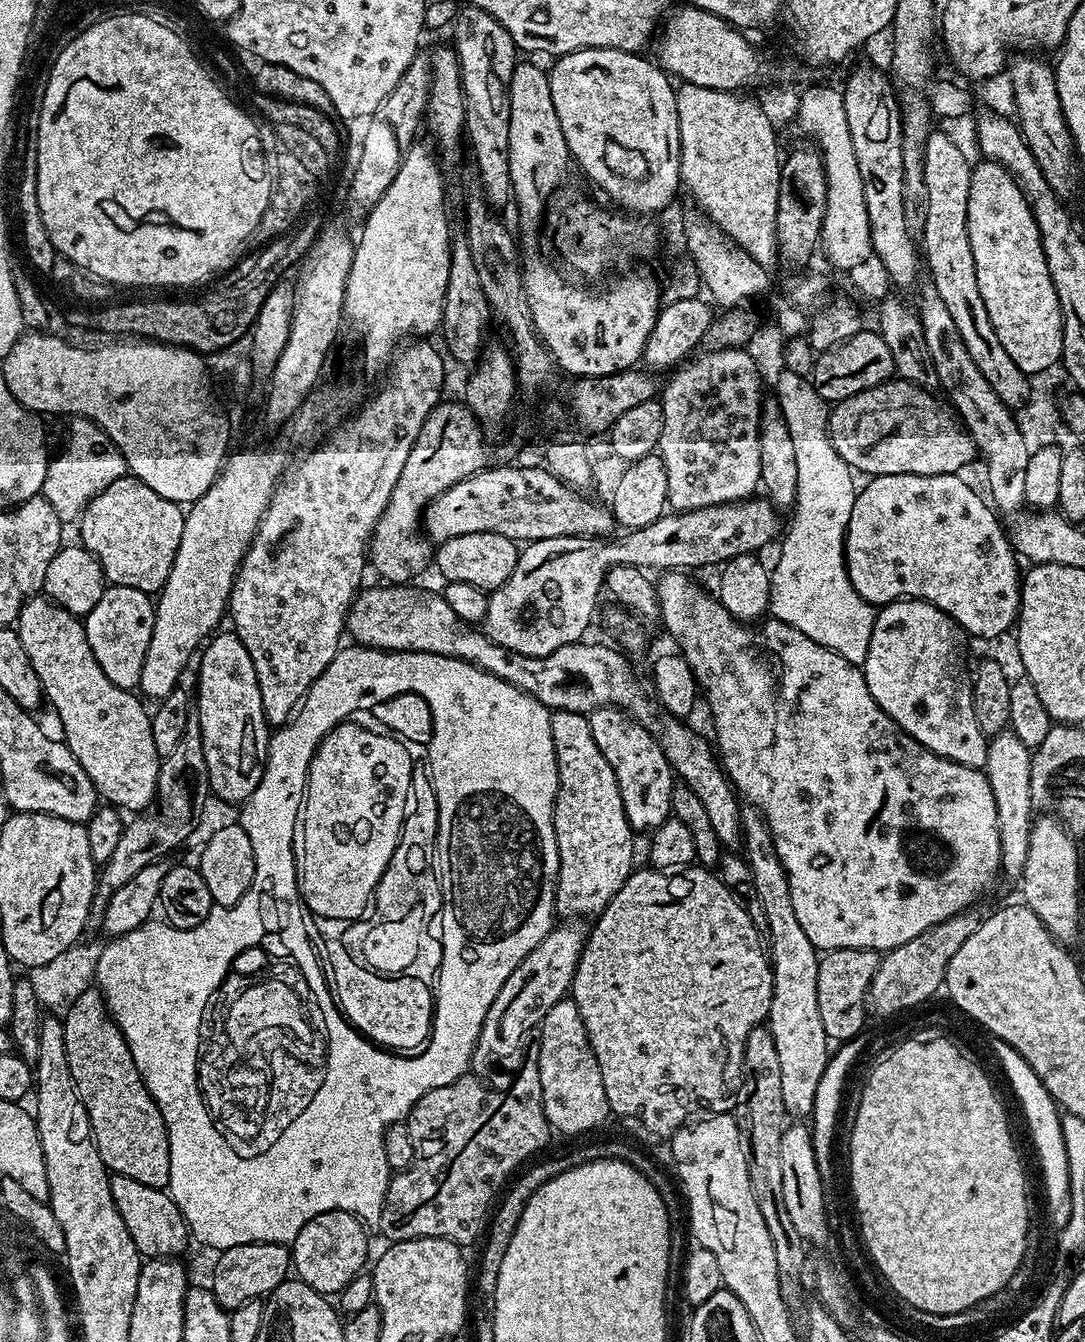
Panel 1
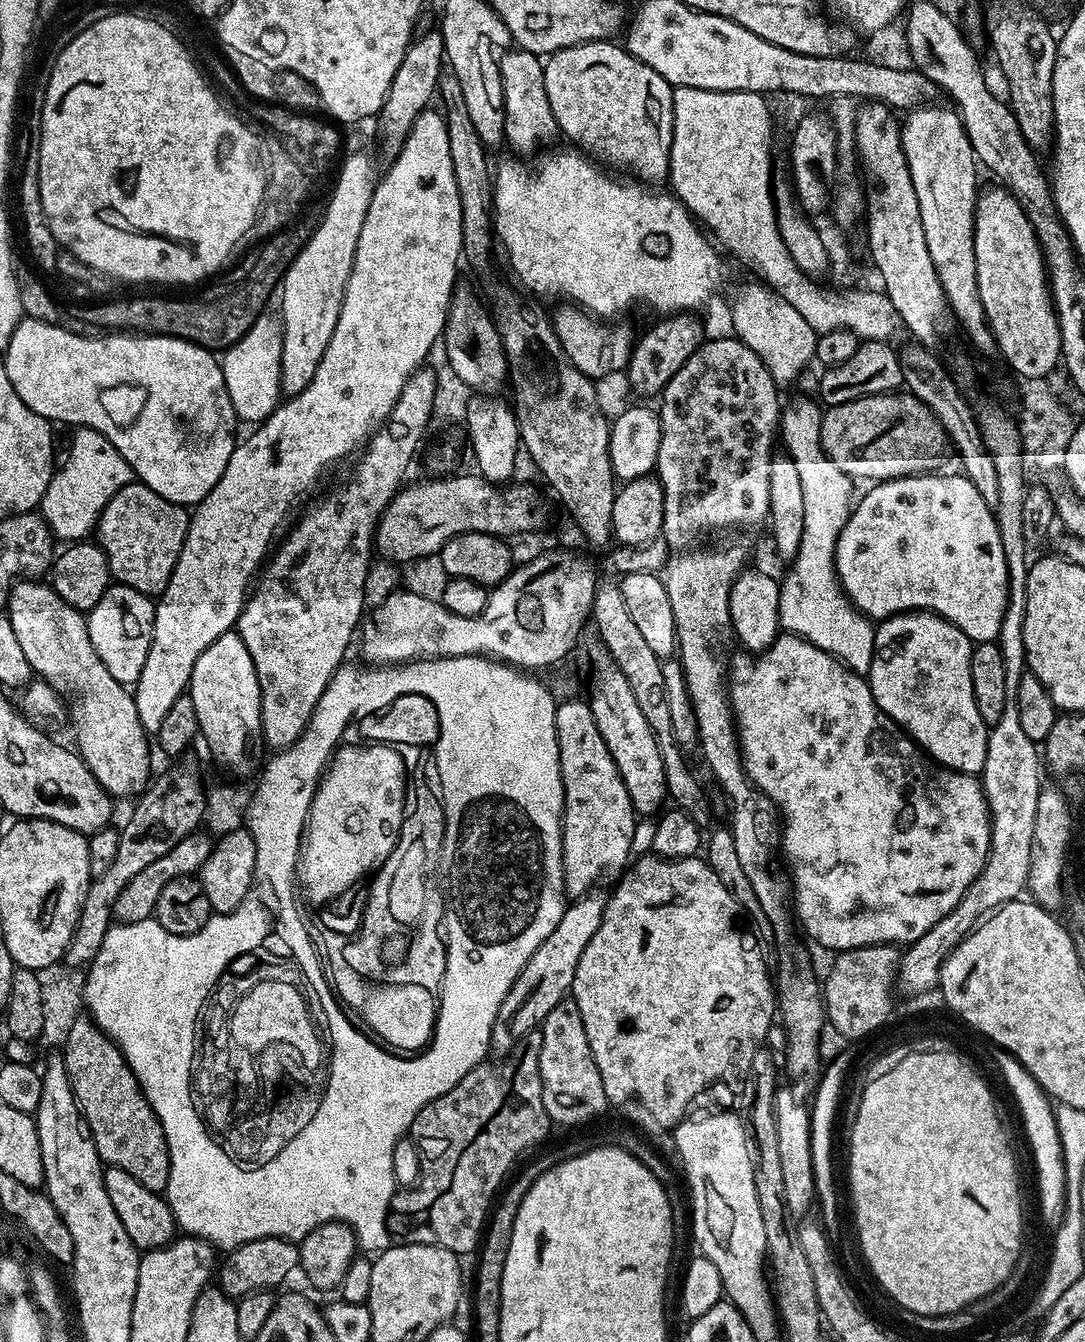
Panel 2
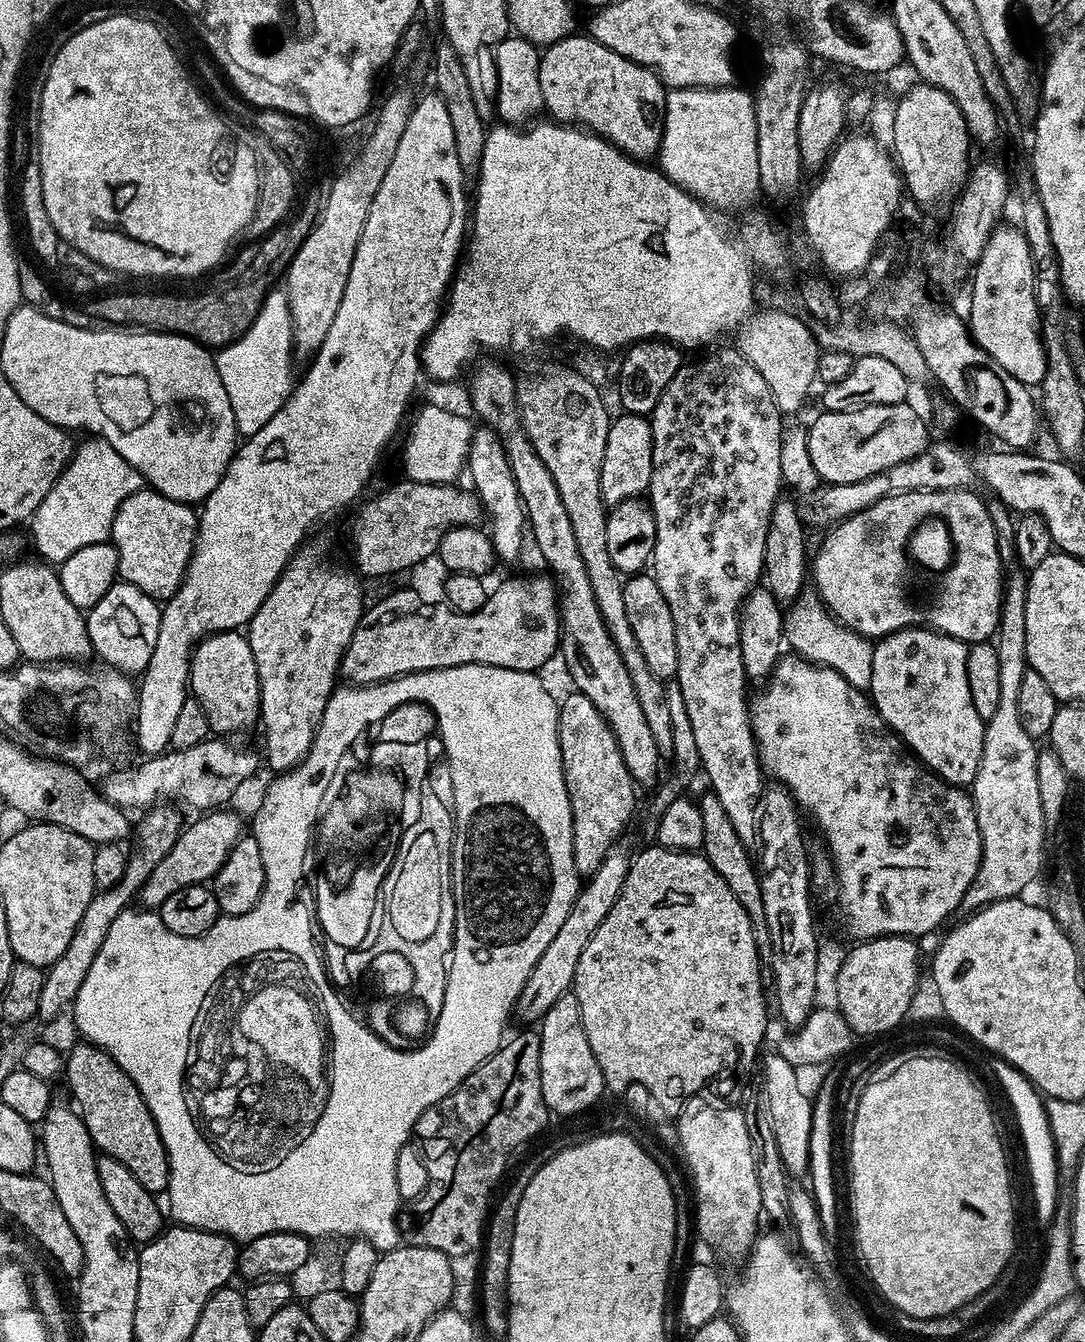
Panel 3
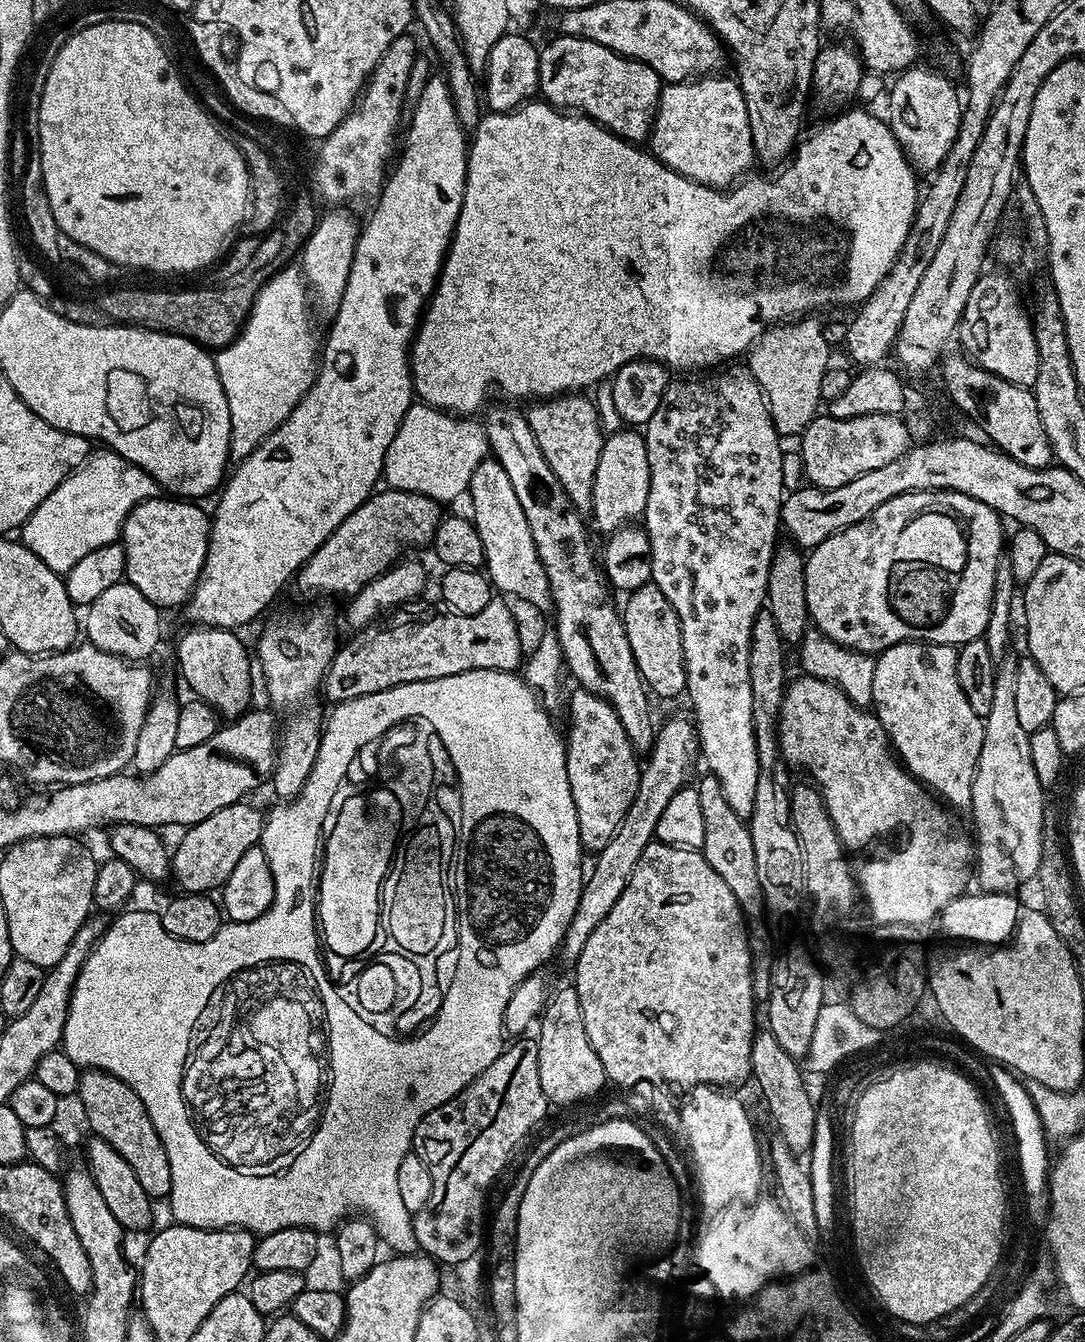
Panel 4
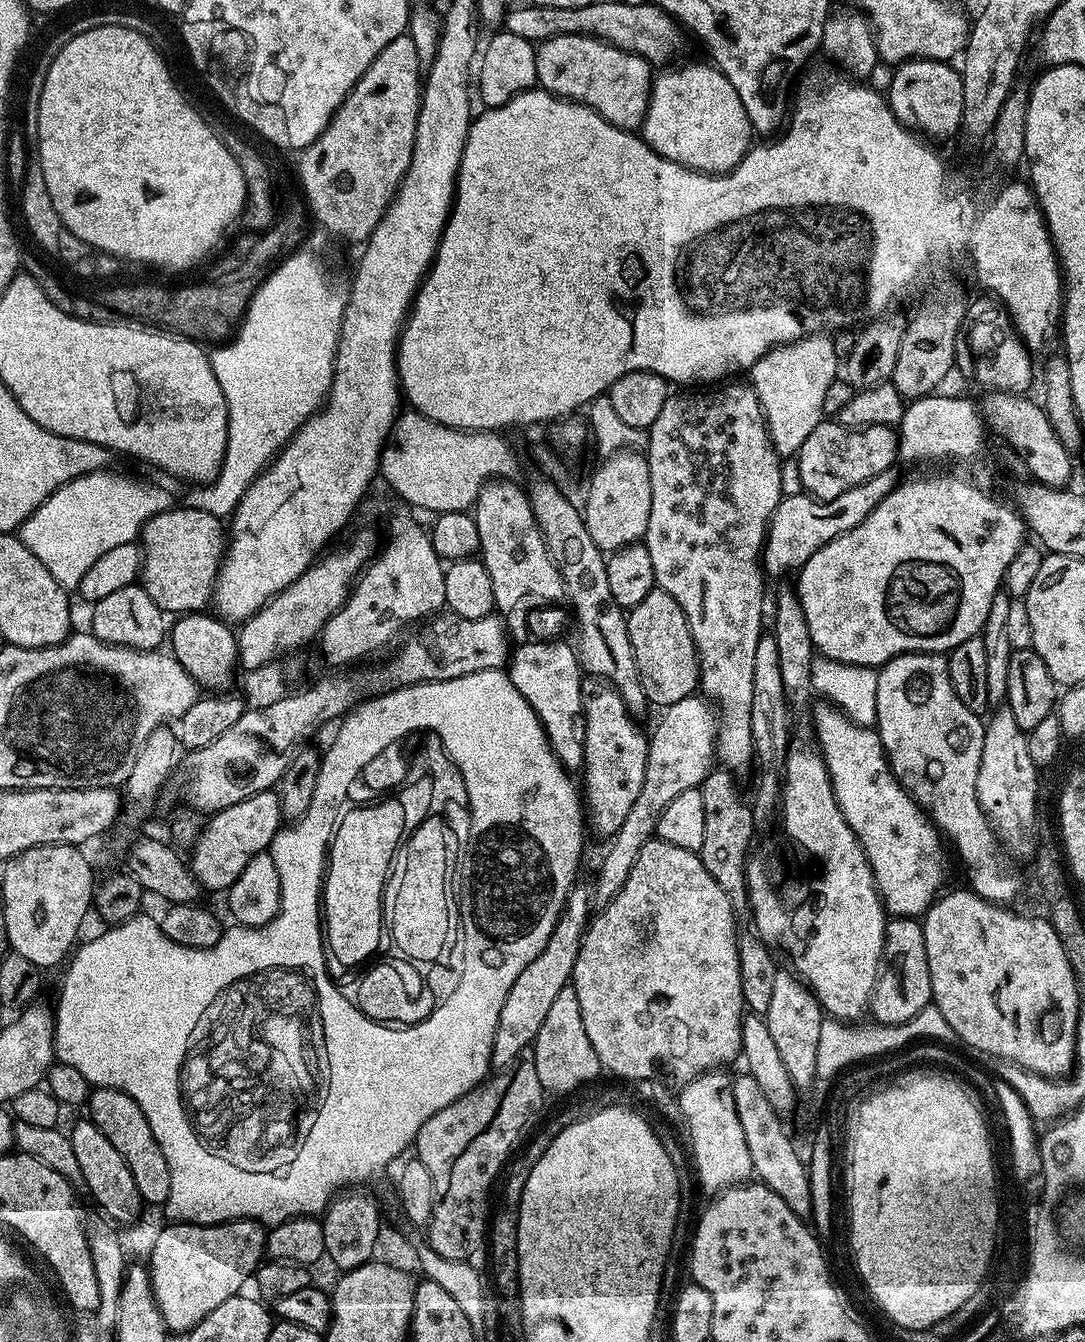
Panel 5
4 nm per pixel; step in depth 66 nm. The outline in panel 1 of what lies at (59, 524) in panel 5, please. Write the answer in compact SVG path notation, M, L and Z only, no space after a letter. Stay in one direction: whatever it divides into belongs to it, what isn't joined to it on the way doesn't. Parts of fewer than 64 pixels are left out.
M76 418L71 421L72 429L68 432L68 445L61 456L53 455L48 461L46 482L42 493L46 502L58 514L61 522L79 521L86 506L110 482L118 482L118 478L129 475L128 463L118 446L92 420Z

